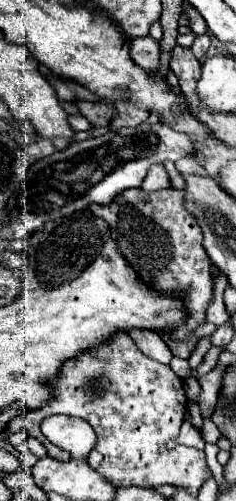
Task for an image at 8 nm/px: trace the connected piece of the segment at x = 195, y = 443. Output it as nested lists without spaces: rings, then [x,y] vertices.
[[[185,421],[185,423],[181,425],[179,437],[175,440],[168,441],[167,447],[172,449],[179,444],[194,447],[195,449],[203,449],[203,447],[205,447],[205,441],[201,439],[201,433],[199,433],[189,421]]]

